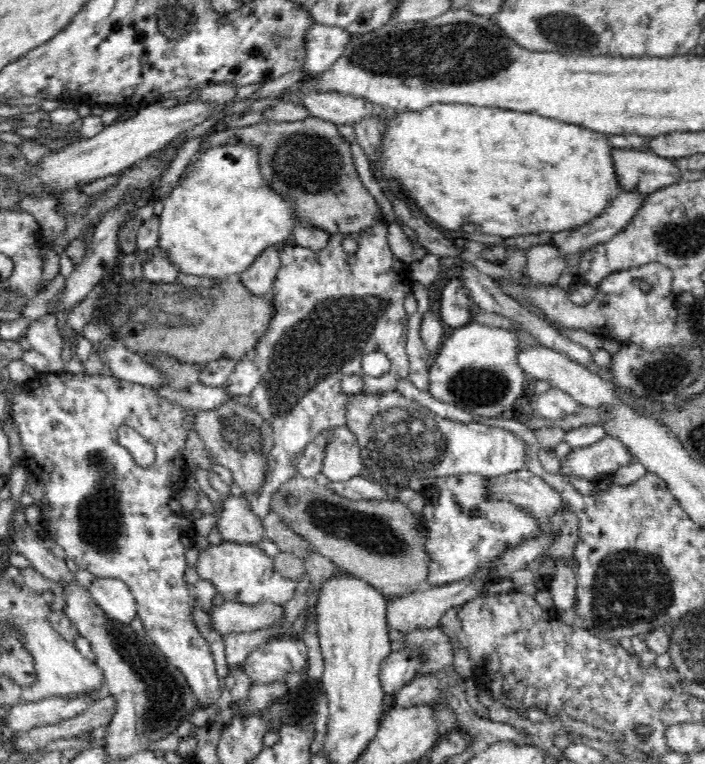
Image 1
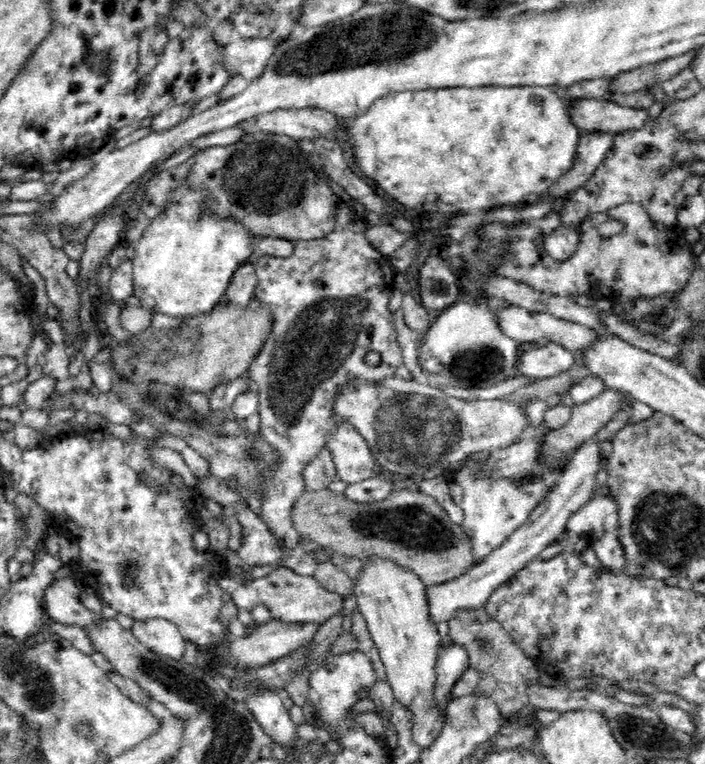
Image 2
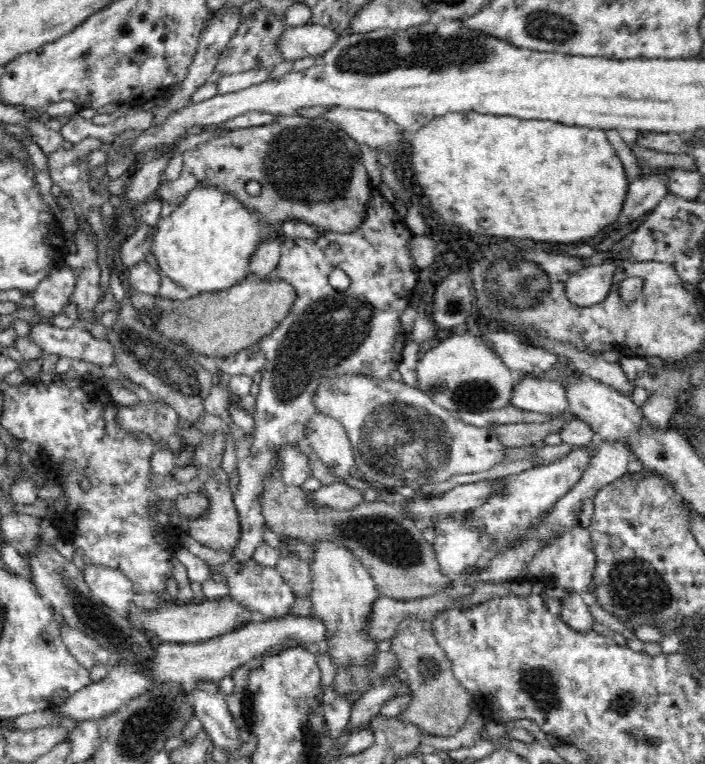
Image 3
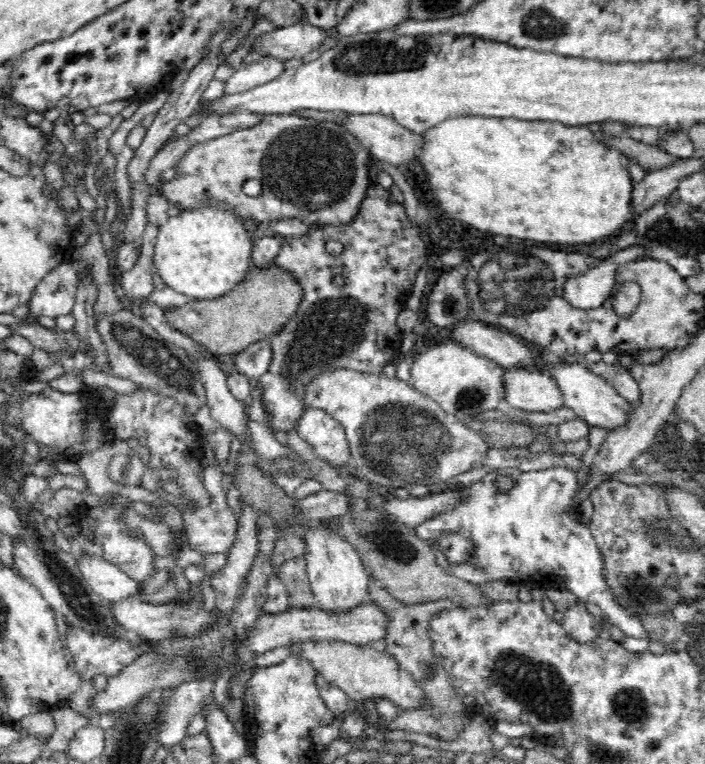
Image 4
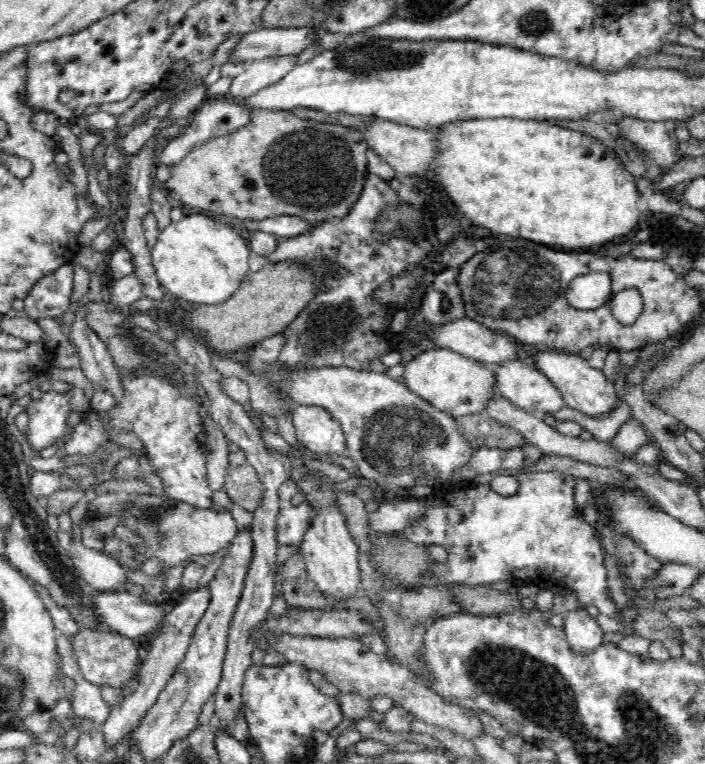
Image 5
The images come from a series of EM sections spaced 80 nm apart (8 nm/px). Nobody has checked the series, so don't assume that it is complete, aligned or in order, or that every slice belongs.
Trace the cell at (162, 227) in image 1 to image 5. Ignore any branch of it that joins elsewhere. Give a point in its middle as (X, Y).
(200, 259)

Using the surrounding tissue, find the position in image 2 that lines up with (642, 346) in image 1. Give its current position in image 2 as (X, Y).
(629, 288)

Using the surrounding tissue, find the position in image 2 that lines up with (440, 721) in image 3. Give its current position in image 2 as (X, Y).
(507, 696)

